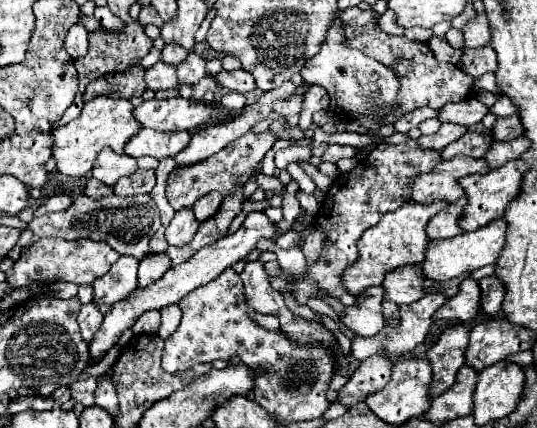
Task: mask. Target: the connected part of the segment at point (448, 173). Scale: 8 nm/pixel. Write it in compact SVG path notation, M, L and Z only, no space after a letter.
M458 155L450 161L442 161L434 171L418 175L418 179L414 179L412 185L412 199L416 203L432 203L436 199L452 203L464 195L464 189L458 183L460 177L472 173L488 173L488 171L490 167L486 159Z

